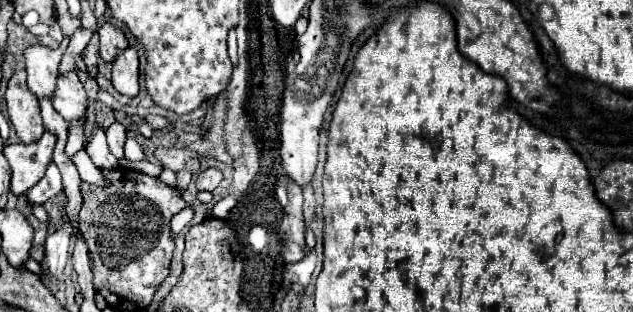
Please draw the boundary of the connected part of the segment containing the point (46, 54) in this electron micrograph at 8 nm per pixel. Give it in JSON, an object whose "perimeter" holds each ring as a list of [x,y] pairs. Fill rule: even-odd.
{"perimeter":[[[29,45],[25,49],[27,85],[37,97],[51,97],[57,81],[57,65],[65,49],[49,49],[45,45]]]}

